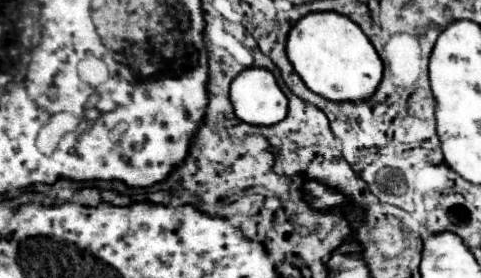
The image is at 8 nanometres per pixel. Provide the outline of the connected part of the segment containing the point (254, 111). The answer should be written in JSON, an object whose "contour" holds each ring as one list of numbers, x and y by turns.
{"contour":[[249,67,231,83,231,103,235,115,259,127,269,127,287,117,287,97,279,89,271,71]]}

